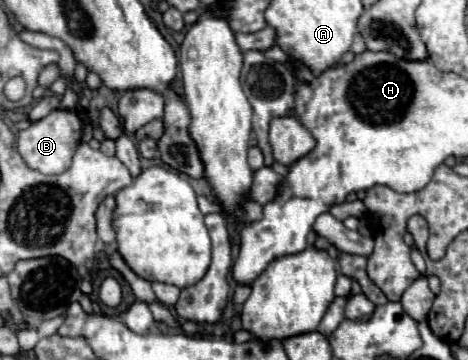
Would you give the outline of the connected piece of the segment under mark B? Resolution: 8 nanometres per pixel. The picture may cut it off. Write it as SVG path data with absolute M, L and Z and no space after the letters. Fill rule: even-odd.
M51 111L45 119L33 121L27 129L17 133L17 149L27 163L27 167L47 173L47 175L57 175L63 173L69 167L69 161L79 145L81 139L81 119L77 117L77 111Z

